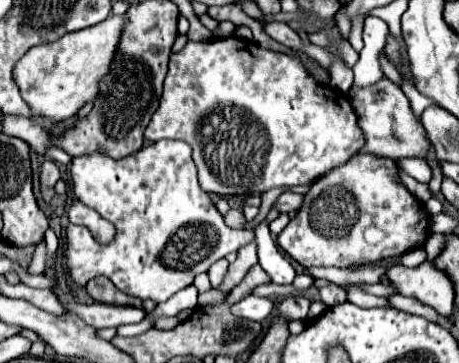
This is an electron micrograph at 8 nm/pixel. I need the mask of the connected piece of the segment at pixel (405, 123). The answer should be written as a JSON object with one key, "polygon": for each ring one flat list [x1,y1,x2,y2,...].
{"polygon":[[381,78,377,84,367,88,353,88,349,90,349,100,357,112,361,130,365,134,367,144,360,152,371,152,377,156,387,156,391,160,403,158,403,156,417,156,421,160,427,160,431,142,423,134,423,124,415,116,407,96,401,92,399,86,395,86,391,80]]}

